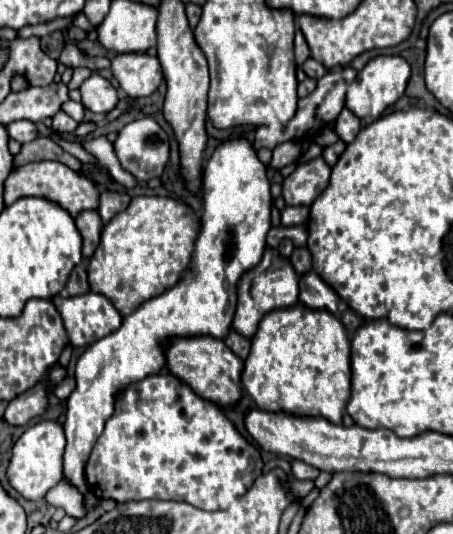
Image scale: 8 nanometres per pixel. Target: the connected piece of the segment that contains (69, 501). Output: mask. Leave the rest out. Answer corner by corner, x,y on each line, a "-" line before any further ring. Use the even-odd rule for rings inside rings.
65,476
57,486
53,486
47,492
45,500
49,504
53,504
53,506
61,506
67,514
71,514
75,518
83,518
87,514
85,512
85,504
83,504
83,494
77,492
77,488
73,488
69,484
69,480
65,480

